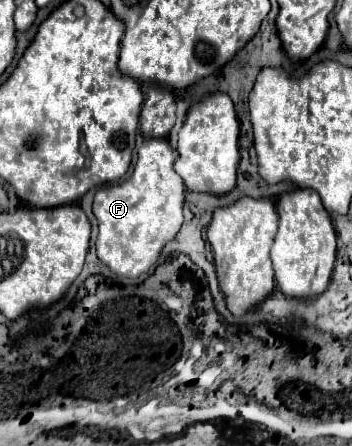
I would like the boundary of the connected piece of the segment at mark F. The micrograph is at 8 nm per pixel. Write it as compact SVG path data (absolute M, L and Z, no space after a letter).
M146 139L138 149L132 175L112 187L102 187L94 195L94 215L98 219L96 251L100 261L118 275L138 277L160 257L164 245L182 227L184 183L174 171L176 151L166 139Z

